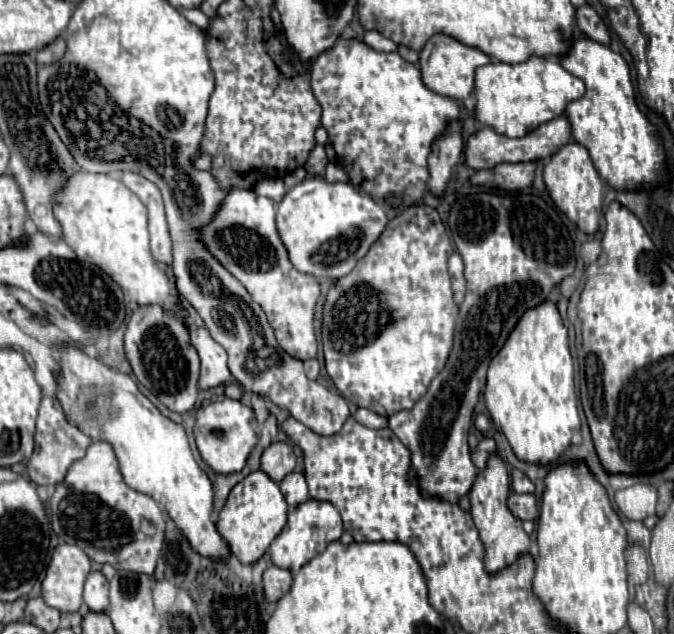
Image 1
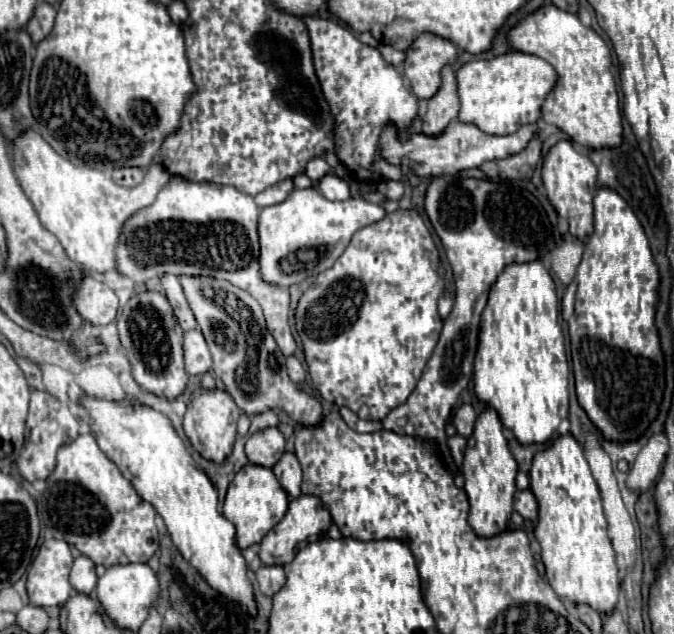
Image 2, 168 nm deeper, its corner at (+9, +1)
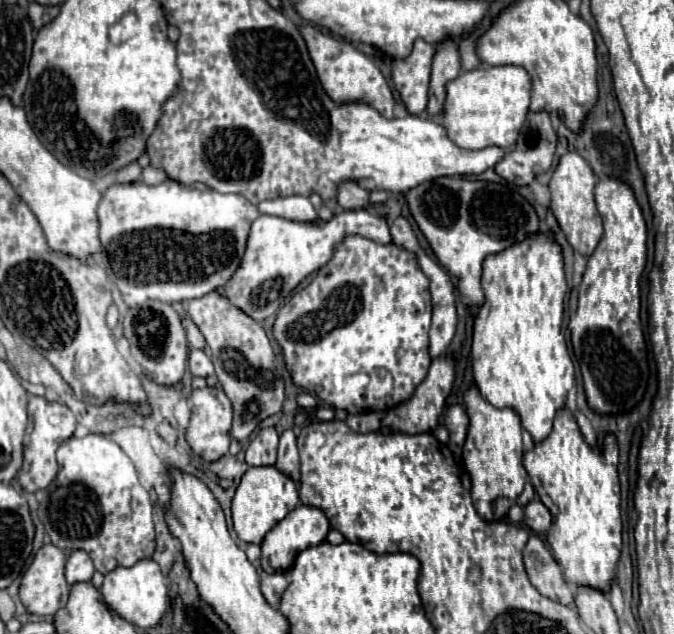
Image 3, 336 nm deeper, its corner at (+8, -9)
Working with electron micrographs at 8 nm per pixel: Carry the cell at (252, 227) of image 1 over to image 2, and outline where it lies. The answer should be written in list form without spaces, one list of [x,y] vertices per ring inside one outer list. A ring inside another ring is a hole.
[[[173,175],[153,205],[139,209],[125,221],[115,253],[117,271],[135,283],[147,283],[163,275],[225,279],[249,291],[259,301],[269,333],[275,337],[281,353],[289,357],[295,353],[295,339],[287,323],[289,291],[277,289],[277,285],[265,285],[257,273],[257,217],[259,207],[251,195],[229,185],[191,183]]]

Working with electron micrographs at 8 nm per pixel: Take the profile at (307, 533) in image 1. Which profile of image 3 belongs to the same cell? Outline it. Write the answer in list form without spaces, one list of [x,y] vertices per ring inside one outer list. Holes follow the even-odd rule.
[[[300,505],[294,511],[290,511],[262,541],[262,563],[268,571],[288,571],[294,563],[294,559],[306,549],[306,547],[314,547],[318,543],[322,543],[326,539],[330,531],[330,523],[326,519],[326,515],[322,515],[322,511],[318,511],[318,507],[310,507],[310,505]]]

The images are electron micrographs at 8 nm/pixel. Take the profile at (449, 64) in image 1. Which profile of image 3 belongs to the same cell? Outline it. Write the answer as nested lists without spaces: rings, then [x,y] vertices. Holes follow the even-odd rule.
[[[418,39],[406,59],[396,59],[392,63],[394,87],[400,91],[400,97],[412,115],[420,115],[426,109],[424,101],[428,101],[430,67],[434,55],[436,47]]]

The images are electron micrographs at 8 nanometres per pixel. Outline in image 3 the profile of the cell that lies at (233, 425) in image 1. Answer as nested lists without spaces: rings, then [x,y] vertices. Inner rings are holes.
[[[218,387],[194,389],[188,397],[188,405],[192,407],[192,417],[186,427],[186,441],[192,451],[204,461],[218,461],[228,453],[230,447],[230,431],[232,431],[232,403],[226,393]]]

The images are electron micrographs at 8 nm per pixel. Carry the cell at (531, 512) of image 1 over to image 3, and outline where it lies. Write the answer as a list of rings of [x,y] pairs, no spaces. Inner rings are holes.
[[[534,499],[524,507],[524,525],[528,529],[532,529],[534,533],[538,533],[538,535],[546,533],[550,523],[552,523],[550,511],[544,507],[544,503],[540,499]]]

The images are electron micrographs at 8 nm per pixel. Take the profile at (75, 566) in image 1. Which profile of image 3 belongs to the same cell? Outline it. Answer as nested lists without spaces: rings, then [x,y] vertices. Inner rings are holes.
[[[44,545],[20,583],[20,601],[34,615],[54,615],[66,605],[70,585],[64,577],[66,555],[62,549]]]

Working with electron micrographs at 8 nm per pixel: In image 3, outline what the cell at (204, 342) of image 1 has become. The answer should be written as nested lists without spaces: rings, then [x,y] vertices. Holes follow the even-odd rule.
[[[190,349],[190,355],[188,355],[188,367],[190,367],[190,373],[192,377],[210,377],[214,373],[214,365],[208,357],[208,353],[204,349]]]

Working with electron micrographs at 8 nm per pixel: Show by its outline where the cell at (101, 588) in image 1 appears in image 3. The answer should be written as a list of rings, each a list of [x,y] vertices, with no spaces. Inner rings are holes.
[[[72,551],[66,563],[66,581],[70,585],[90,583],[92,575],[94,575],[94,565],[90,563],[90,557],[84,551]]]

